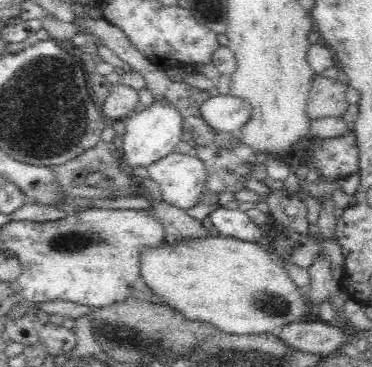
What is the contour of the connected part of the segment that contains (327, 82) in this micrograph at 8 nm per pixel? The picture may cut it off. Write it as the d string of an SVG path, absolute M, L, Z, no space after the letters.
M316 74L312 80L310 96L306 105L306 114L310 119L325 116L341 117L349 104L346 101L348 85L340 80L332 80L321 74Z

